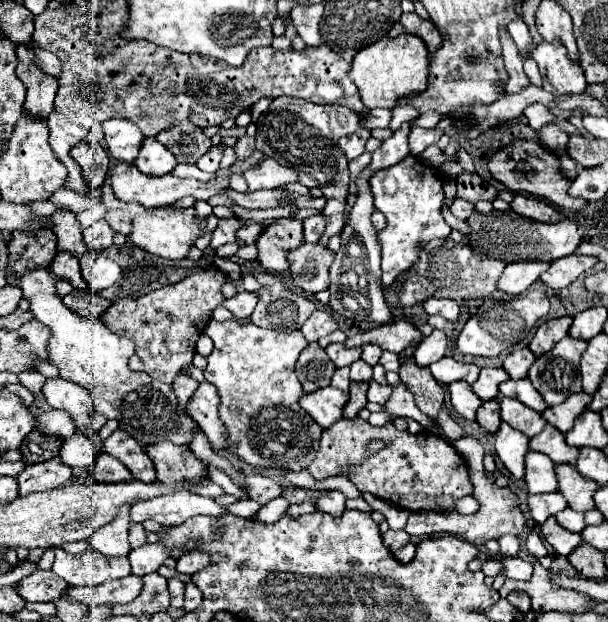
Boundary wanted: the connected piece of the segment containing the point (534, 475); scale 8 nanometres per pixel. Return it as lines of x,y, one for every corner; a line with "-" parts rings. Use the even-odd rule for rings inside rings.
528,452
526,454
526,474
524,474
524,482
526,482
528,494
556,492
554,462
546,454

